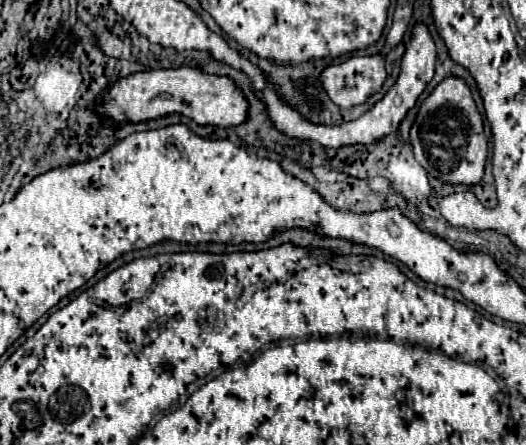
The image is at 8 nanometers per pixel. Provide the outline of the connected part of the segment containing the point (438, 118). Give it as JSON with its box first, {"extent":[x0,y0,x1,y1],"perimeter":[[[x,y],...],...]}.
{"extent":[411,76,487,186],"perimeter":[[[449,76],[441,80],[421,102],[411,126],[411,146],[415,160],[431,176],[449,184],[473,186],[481,182],[487,160],[487,136],[483,132],[483,118],[463,78]]]}

